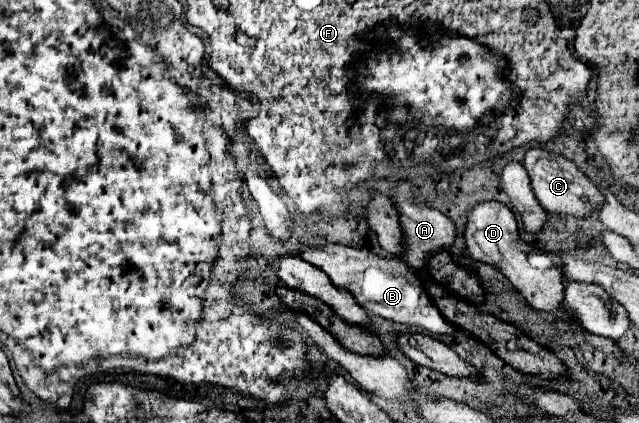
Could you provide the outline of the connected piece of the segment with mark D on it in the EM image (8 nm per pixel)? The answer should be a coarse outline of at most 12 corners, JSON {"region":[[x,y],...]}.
{"region":[[500,202],[474,204],[462,256],[496,266],[538,310],[562,300],[560,266],[538,270],[516,218]]}

